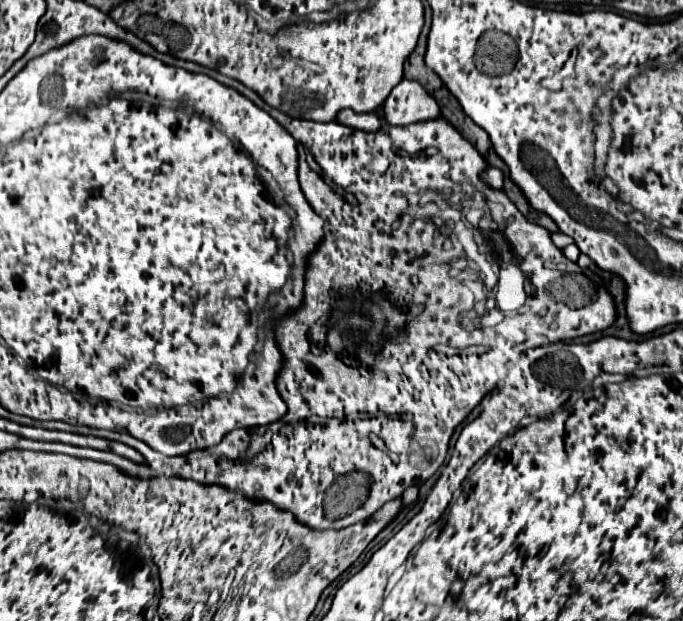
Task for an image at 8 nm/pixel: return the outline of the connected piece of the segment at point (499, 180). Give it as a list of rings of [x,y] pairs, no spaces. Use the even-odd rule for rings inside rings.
[[[487,166],[487,170],[481,172],[481,180],[485,184],[489,184],[491,188],[495,188],[495,190],[501,190],[503,188],[503,172],[499,168]]]

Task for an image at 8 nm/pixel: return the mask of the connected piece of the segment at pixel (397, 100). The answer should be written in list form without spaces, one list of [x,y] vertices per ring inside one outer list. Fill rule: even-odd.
[[[403,78],[387,96],[383,104],[383,118],[387,124],[403,126],[441,118],[441,110],[435,98],[427,94],[419,82]]]

